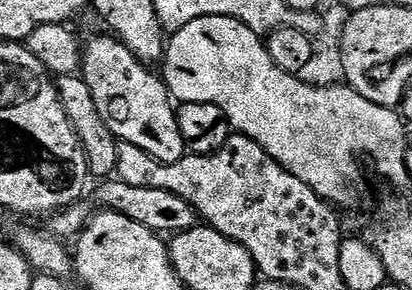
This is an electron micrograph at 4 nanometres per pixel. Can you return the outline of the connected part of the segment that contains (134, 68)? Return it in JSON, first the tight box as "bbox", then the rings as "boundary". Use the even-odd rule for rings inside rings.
{"bbox":[79,37,187,162],"boundary":[[[116,37],[93,38],[84,43],[79,73],[85,79],[87,88],[91,88],[91,97],[95,99],[95,108],[99,108],[99,116],[111,128],[113,135],[122,142],[135,144],[135,148],[143,148],[155,160],[160,162],[177,162],[185,157],[187,151],[183,144],[183,136],[179,136],[179,124],[174,99],[160,77],[152,74],[150,67],[139,61]]]}

